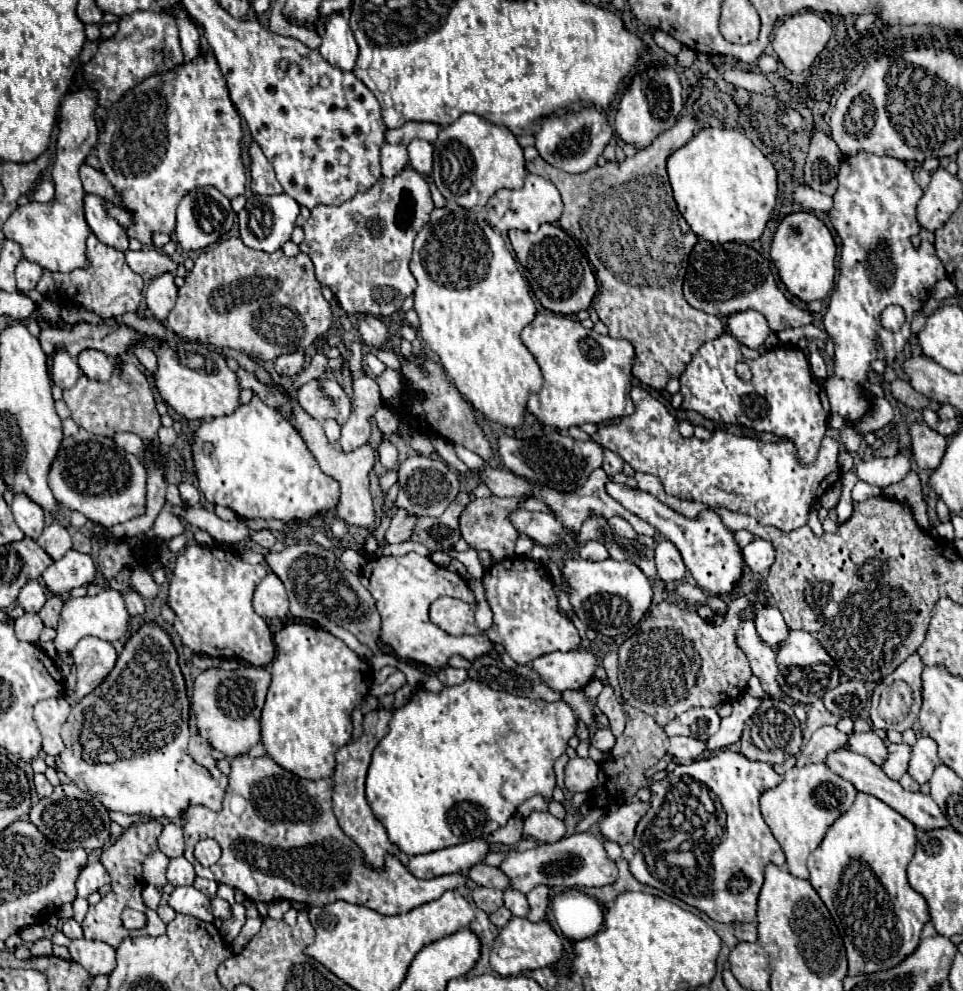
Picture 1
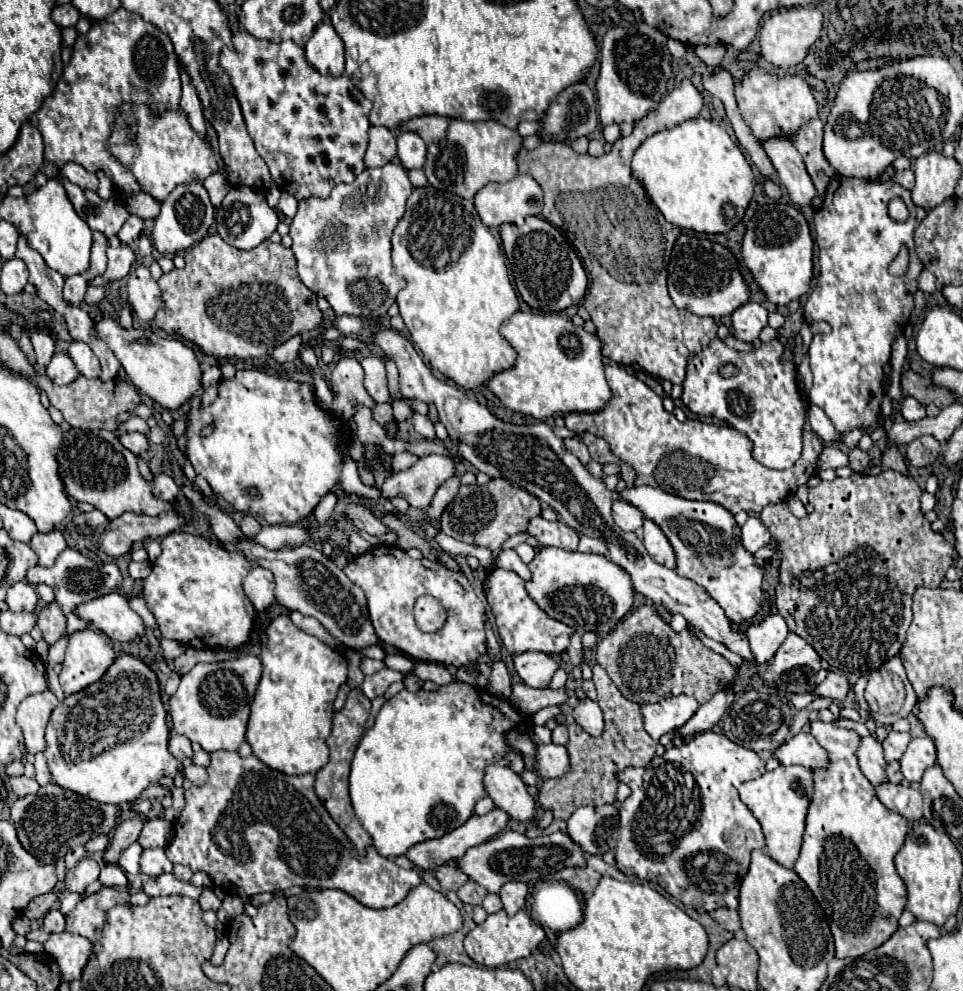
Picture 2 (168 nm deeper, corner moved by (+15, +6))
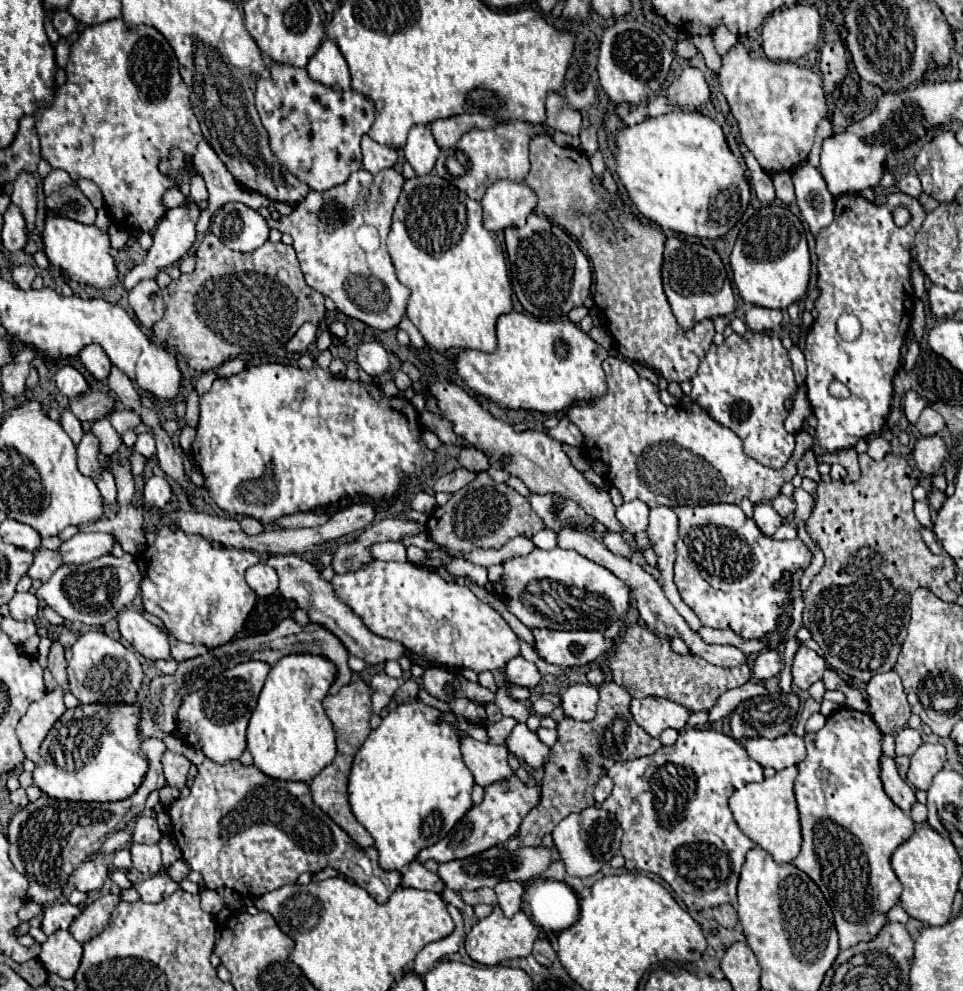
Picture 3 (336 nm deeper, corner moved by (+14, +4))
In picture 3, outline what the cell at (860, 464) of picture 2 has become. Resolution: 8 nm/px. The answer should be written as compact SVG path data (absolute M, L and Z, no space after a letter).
M847 448L847 450L839 450L839 452L817 452L817 460L839 462L841 466L845 466L847 482L855 482L859 478L859 462L857 462L855 448Z

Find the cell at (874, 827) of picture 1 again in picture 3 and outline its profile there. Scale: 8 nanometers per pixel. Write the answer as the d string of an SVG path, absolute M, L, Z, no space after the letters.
M839 708L837 712L833 712L829 718L827 718L827 724L815 732L815 734L805 734L805 744L807 744L807 756L805 760L801 760L797 764L799 768L799 776L795 780L795 798L797 798L797 806L799 806L799 820L801 820L801 834L803 834L803 844L801 844L801 852L799 856L793 860L793 864L799 868L799 870L805 870L805 874L809 874L809 878L813 878L813 882L821 888L821 892L825 894L825 898L829 900L829 906L833 910L833 916L835 916L835 926L837 926L837 932L839 932L839 944L841 948L849 948L857 942L867 942L869 938L873 938L873 934L877 934L877 930L887 922L887 912L891 906L895 906L899 902L899 896L901 896L901 882L899 878L895 876L893 868L891 868L891 854L893 850L903 844L911 834L913 834L913 820L909 814L905 814L899 806L893 804L893 800L885 794L883 790L883 782L879 778L879 772L881 772L881 730L877 726L877 722L873 722L873 718L865 712L857 712L853 708Z

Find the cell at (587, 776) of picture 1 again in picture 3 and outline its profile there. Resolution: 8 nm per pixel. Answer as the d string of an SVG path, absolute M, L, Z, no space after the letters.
M523 722L515 724L515 728L509 732L505 738L505 748L533 770L545 766L549 758L549 746L545 746Z

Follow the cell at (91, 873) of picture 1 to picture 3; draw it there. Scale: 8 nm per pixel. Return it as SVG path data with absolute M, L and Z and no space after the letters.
M99 858L85 860L85 862L71 874L71 880L73 880L75 888L81 890L81 892L97 892L97 890L101 890L105 878L107 878L107 866L105 866L105 862L99 860Z

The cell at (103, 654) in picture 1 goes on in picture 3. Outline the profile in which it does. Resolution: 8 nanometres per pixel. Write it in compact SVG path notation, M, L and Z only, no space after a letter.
M89 630L79 636L73 644L73 658L69 660L67 672L71 694L75 694L81 704L135 704L145 676L139 656L101 630Z

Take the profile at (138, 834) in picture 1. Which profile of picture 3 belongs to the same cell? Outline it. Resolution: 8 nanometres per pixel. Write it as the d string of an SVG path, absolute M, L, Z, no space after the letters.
M107 894L99 896L93 904L89 904L69 926L69 932L77 942L87 942L101 934L101 930L109 924L109 918L115 910L115 906L121 902L119 894Z

